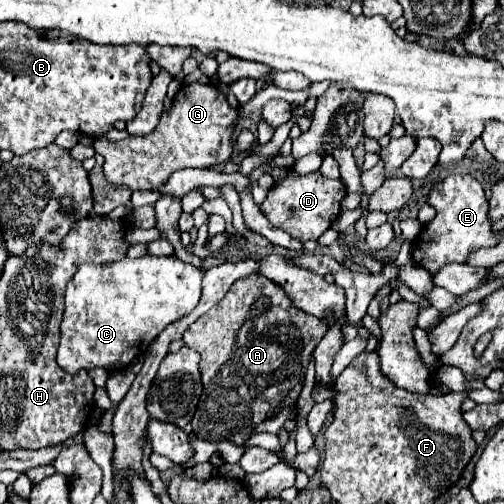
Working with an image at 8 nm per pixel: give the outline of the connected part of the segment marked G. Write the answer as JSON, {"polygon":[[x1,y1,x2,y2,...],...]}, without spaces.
{"polygon":[[212,83,182,85,176,93,172,109,162,113,160,125,144,137,128,137,122,141,94,139,92,147,104,157,104,177,112,185,128,185,132,191,162,187,168,177,184,167,208,169,226,163,232,155,234,129,238,123,238,109,230,107,226,95]]}

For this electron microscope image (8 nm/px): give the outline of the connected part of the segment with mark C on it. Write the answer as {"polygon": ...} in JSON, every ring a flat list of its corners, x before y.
{"polygon":[[144,255,108,265,82,261,66,287,66,307,60,325,56,363,70,375,80,369,104,367,108,373,126,369,134,357,170,323,186,317,200,301,202,271,178,257]]}

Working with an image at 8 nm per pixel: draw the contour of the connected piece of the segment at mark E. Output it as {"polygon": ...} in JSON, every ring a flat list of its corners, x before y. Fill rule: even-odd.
{"polygon":[[448,175,442,181,436,181,428,193,430,207,436,209,436,217,422,229,422,233,412,243,412,259,420,263,426,271,434,273,440,265,448,261,464,261,472,249,484,245,496,245,496,235,490,229,488,219,488,201,484,197,482,185,470,175]]}

